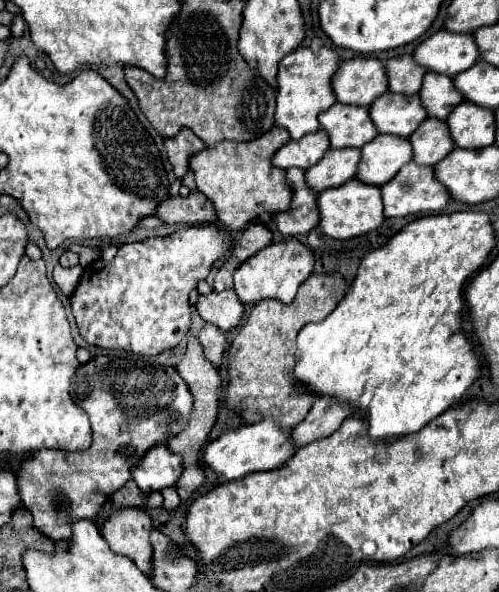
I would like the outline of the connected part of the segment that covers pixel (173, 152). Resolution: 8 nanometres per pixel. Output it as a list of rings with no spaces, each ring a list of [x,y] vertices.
[[[181,129],[177,137],[165,139],[165,147],[175,175],[183,177],[189,171],[189,159],[193,157],[193,153],[203,151],[205,143],[191,129]]]

